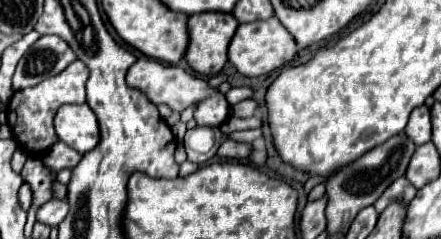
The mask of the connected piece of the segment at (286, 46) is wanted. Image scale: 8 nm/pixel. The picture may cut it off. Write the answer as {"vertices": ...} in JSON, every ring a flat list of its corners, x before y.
{"vertices":[[271,16,269,20,257,20,249,24,239,24,231,44,229,44,229,60,231,64,243,74,243,76,263,76,269,74,293,60,297,54,297,44,293,36,287,32,287,28]]}

